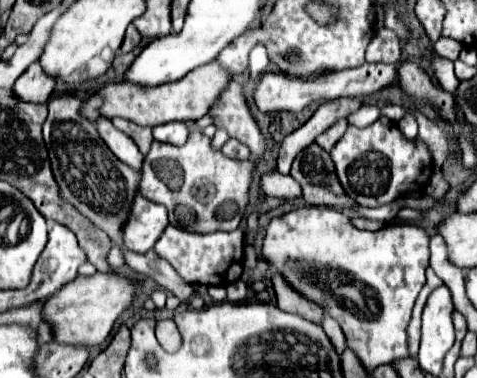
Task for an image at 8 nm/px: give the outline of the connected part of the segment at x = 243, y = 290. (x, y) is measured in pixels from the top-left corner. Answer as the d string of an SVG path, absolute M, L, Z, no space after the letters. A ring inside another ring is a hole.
M241 279L239 281L233 281L231 285L227 285L227 299L229 301L235 301L235 303L245 301L247 299L247 291L249 291L249 287Z

